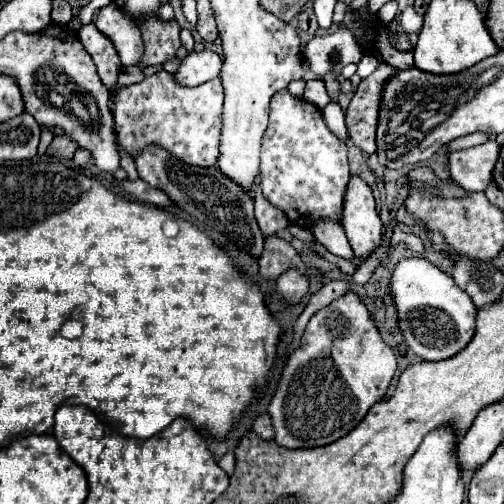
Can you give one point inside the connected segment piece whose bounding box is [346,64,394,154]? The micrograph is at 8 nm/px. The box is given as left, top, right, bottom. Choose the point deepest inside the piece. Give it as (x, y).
(362, 115)

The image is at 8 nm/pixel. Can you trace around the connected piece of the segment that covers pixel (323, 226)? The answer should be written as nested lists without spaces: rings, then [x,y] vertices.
[[[320,220],[312,226],[312,232],[314,232],[314,238],[324,244],[328,248],[328,252],[332,252],[334,256],[340,256],[340,258],[352,258],[354,252],[348,244],[348,238],[344,234],[344,228],[334,222],[334,220]]]

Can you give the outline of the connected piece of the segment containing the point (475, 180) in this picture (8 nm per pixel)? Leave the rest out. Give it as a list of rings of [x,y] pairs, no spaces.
[[[488,140],[480,146],[454,152],[450,160],[452,180],[468,191],[484,192],[492,182],[492,170],[498,160],[498,150],[498,142]]]

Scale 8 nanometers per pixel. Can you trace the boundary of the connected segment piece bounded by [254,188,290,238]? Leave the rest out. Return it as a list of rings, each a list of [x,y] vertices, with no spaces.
[[[260,188],[254,190],[254,216],[256,216],[256,222],[262,230],[262,236],[274,236],[274,234],[280,234],[290,222],[286,218],[284,212],[280,212],[278,208],[274,208],[260,192]]]

